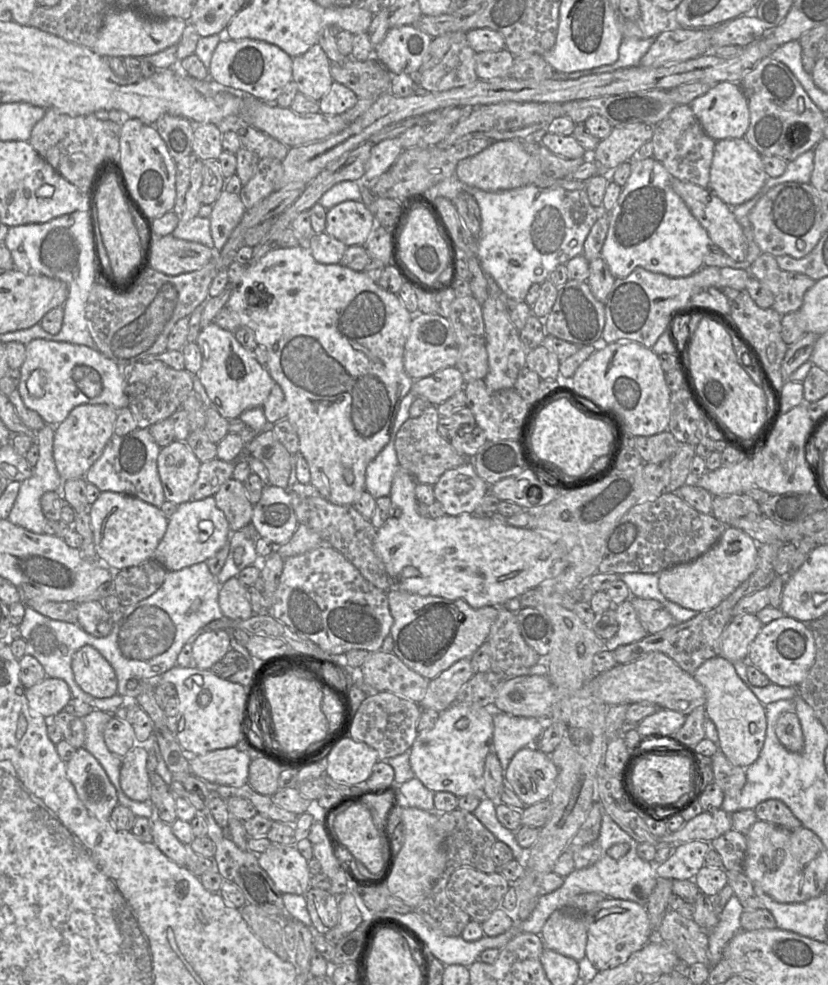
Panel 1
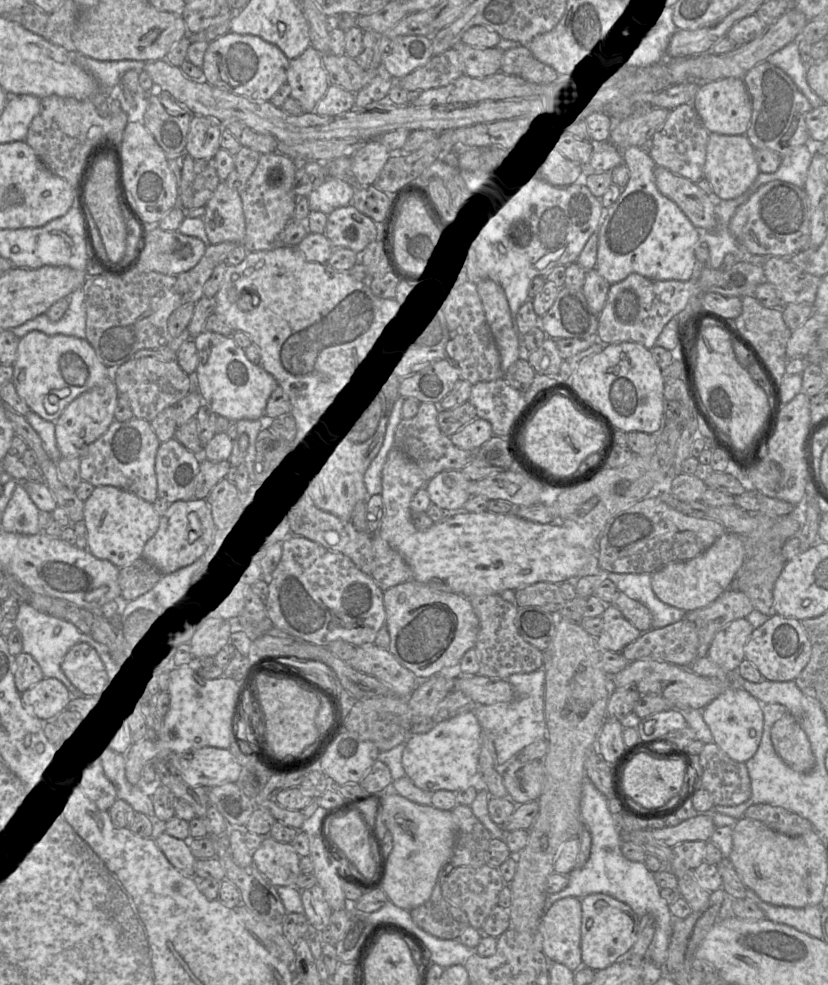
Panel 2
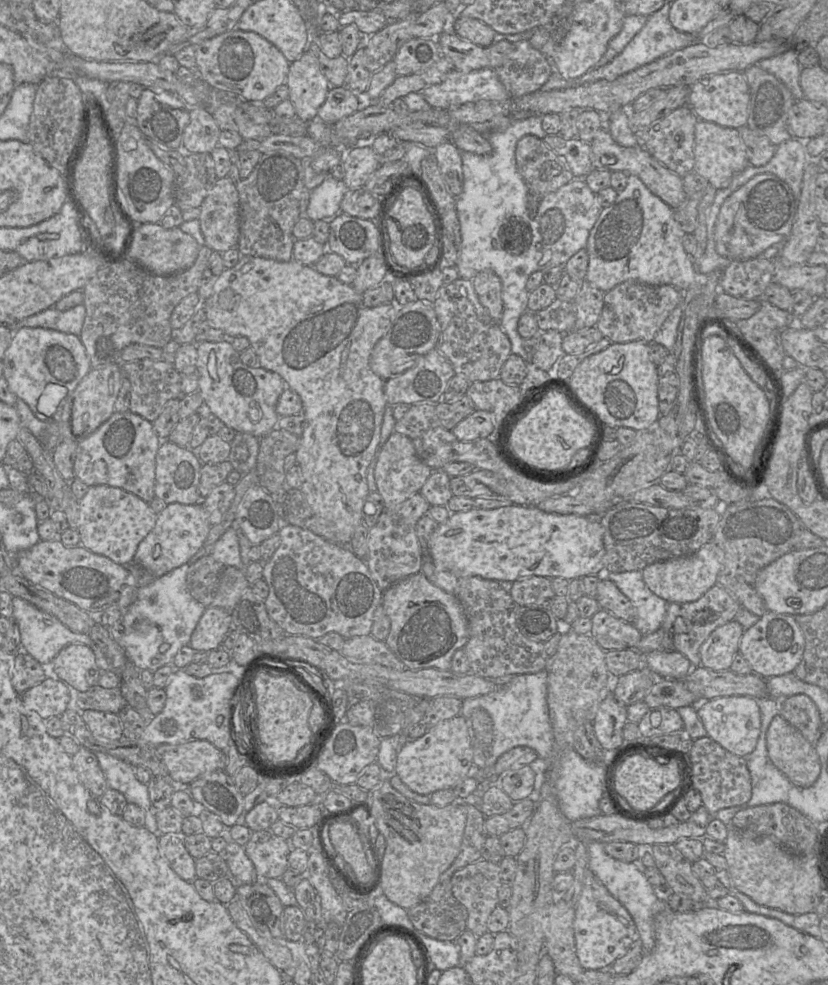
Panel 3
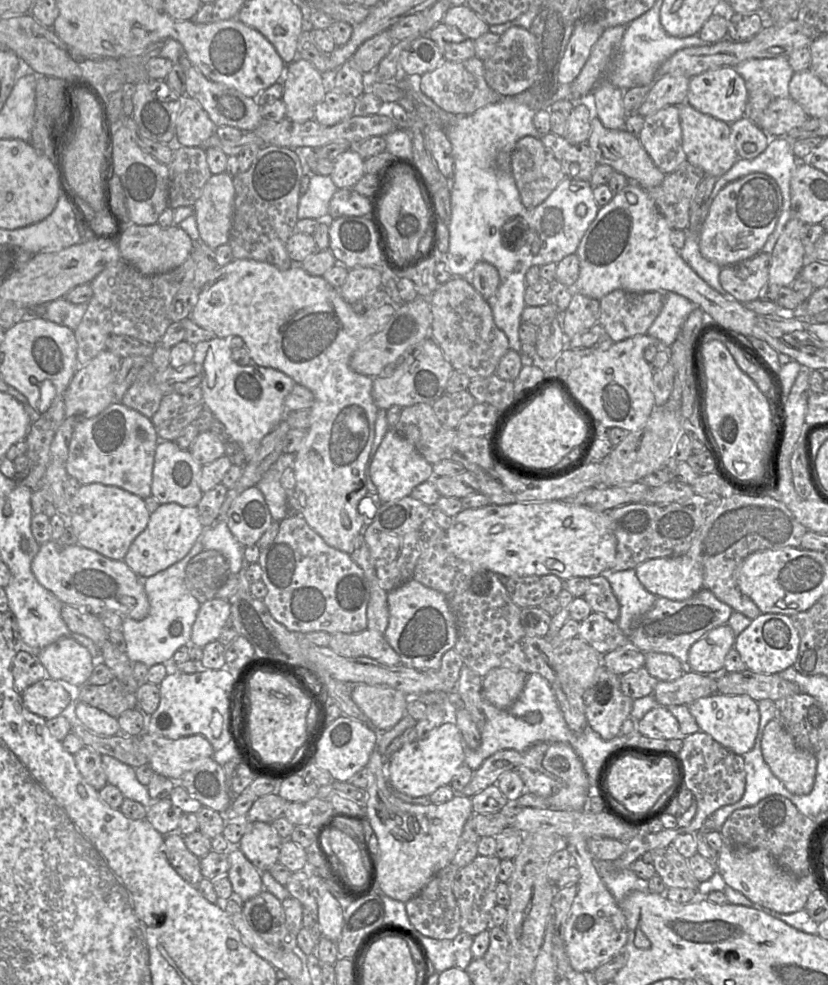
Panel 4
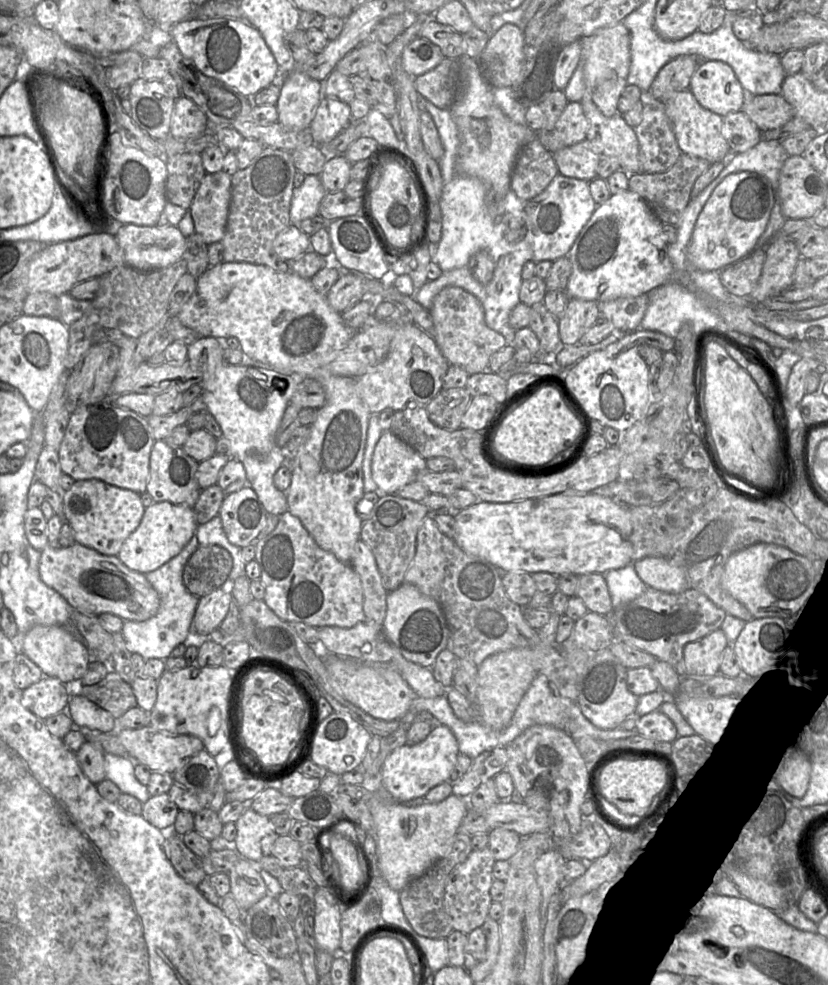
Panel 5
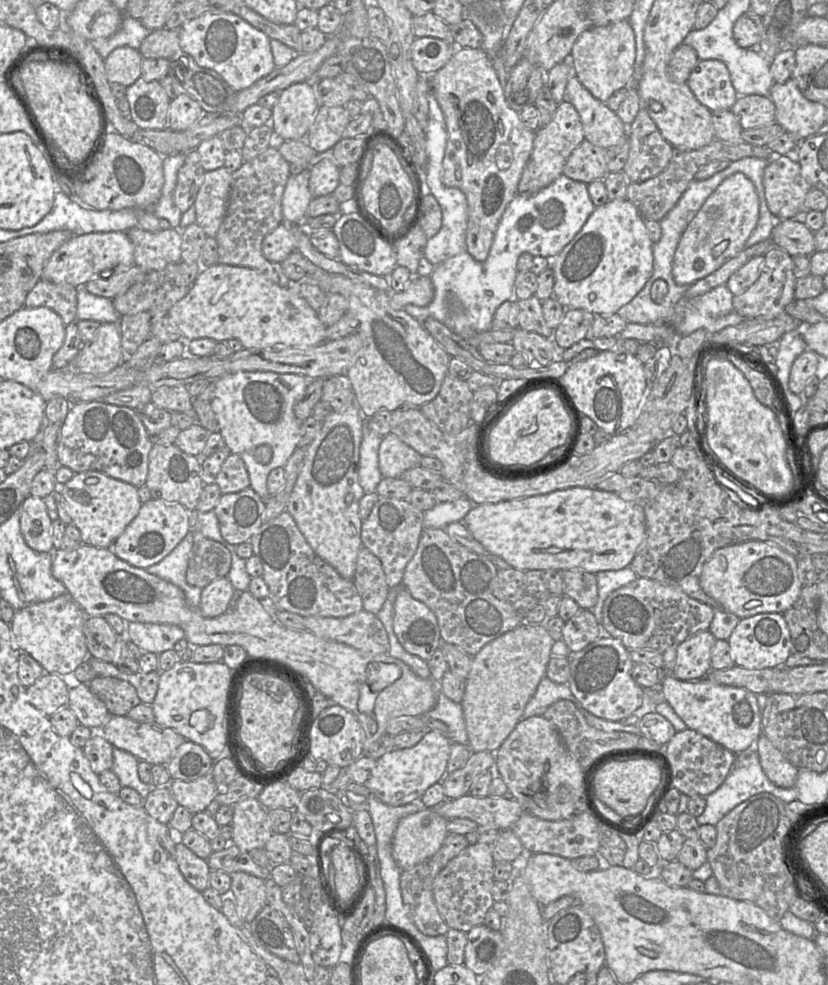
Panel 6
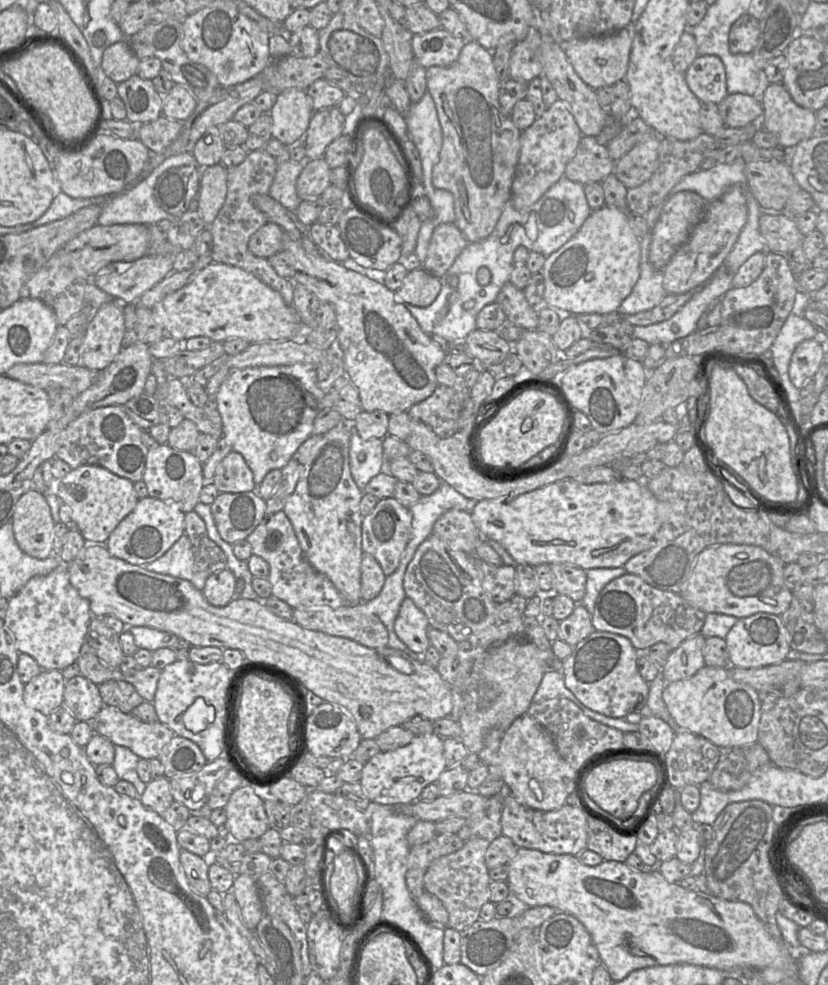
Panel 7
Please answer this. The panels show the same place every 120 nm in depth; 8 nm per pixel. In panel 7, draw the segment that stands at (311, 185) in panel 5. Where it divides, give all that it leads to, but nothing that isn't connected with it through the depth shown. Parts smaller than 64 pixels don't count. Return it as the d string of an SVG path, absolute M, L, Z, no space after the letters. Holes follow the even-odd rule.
M304 158L299 162L281 160L278 162L269 196L290 211L295 212L301 200L296 192L296 182L305 165L312 160Z

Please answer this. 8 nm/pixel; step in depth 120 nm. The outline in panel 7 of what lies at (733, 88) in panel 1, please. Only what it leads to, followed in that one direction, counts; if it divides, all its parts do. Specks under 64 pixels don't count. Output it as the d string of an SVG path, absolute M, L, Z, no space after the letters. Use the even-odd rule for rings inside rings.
M698 55L685 72L685 80L701 103L718 104L728 95L725 67L718 56Z

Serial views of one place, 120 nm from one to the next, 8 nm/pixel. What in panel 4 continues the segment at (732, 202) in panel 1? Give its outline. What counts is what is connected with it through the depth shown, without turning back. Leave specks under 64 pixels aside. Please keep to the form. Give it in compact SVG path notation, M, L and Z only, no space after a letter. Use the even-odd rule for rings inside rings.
M686 101L675 106L679 108L682 147L687 161L702 169L706 175L721 177L738 159L731 140L730 124L697 111Z

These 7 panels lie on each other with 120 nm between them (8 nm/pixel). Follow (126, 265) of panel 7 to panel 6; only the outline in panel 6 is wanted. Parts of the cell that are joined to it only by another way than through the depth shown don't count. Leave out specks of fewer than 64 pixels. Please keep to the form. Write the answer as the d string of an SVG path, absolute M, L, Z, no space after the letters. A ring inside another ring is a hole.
M132 265L126 271L111 275L108 278L92 279L84 286L89 293L112 300L124 294L136 282L141 281L143 274L145 272L139 267Z

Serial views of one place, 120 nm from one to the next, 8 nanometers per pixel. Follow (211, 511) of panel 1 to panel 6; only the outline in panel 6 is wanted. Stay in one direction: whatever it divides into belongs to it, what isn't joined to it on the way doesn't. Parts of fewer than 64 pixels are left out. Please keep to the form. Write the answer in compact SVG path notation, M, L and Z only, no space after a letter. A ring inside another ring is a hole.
M152 498L142 503L137 516L110 548L120 559L135 567L147 569L169 555L189 531L188 509L178 502L165 502Z

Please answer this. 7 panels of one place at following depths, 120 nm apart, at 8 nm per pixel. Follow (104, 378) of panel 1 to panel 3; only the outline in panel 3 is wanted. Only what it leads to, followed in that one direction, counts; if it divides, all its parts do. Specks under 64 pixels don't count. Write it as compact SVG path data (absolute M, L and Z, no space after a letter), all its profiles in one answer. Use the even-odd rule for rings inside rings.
M41 327L15 330L2 362L9 389L44 422L54 420L57 408L65 405L68 396L92 369L78 336Z

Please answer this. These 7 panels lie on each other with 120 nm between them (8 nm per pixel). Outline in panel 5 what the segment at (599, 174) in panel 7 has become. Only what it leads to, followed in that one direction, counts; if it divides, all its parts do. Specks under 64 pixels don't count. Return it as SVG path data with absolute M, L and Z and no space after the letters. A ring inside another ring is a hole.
M586 139L553 153L558 172L566 177L592 181L597 178L600 154Z

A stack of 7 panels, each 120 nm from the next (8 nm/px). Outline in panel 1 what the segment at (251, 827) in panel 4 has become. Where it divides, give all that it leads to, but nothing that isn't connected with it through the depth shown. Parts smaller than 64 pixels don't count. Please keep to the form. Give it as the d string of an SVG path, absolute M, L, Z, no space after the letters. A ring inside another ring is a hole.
M271 843L257 856L259 865L281 894L305 895L309 890L312 875L308 870L308 862L295 845Z

